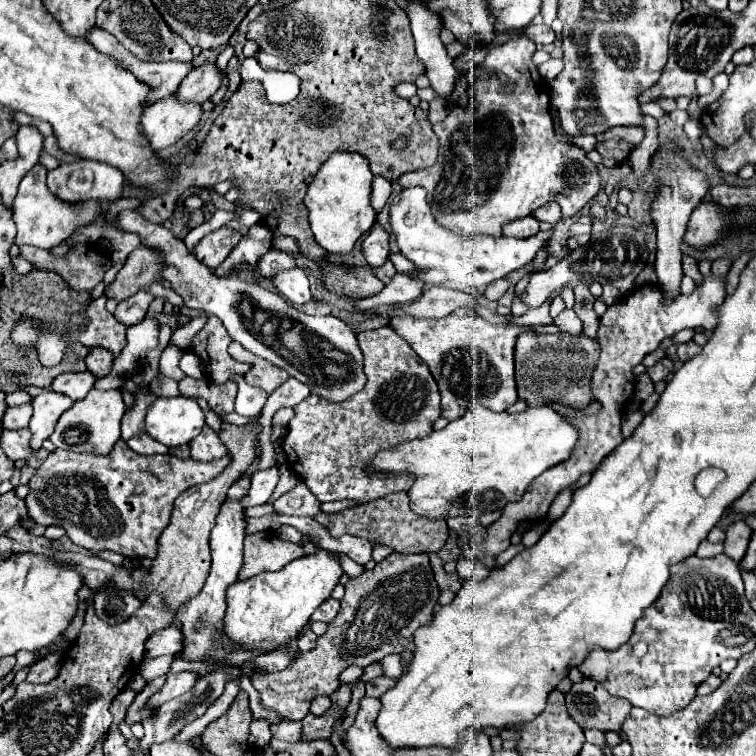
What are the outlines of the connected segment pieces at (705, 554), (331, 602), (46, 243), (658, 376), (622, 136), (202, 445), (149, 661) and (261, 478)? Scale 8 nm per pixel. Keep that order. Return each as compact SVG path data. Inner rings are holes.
M703 540L699 544L699 550L697 550L697 556L699 558L711 558L711 556L717 556L723 552L723 544L711 544L709 540Z
M329 598L327 602L323 602L311 616L311 620L323 620L323 622L331 622L333 616L337 616L339 612L339 600Z
M35 164L27 176L23 178L23 182L19 184L19 192L13 204L13 216L15 216L15 224L17 224L17 236L15 236L15 244L17 246L37 246L43 250L55 248L59 244L63 244L69 236L73 236L75 230L91 224L93 220L97 220L101 216L101 202L97 200L87 200L87 202L65 202L59 200L45 184L47 178L47 168L41 164Z
M661 358L657 364L647 368L647 374L650 376L653 382L659 382L659 380L665 380L673 370L673 362L669 358Z
M631 126L631 128L611 128L609 132L599 134L599 136L597 136L597 140L625 140L625 142L629 142L629 144L637 146L637 144L641 144L643 136L645 136L643 128Z
M205 426L201 434L195 440L191 440L189 446L191 446L191 458L195 460L217 460L227 454L217 432L209 426Z
M157 656L157 658L145 658L143 666L141 666L141 674L145 678L145 682L151 682L157 676L163 676L169 672L173 656Z
M271 466L267 470L255 470L251 474L249 494L241 500L243 508L265 504L271 498L277 482L279 482L279 470L277 470L277 466Z

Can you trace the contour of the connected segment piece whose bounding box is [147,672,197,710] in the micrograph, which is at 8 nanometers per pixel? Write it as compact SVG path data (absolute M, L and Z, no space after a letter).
M181 672L181 674L167 674L167 682L163 684L163 688L159 692L155 692L149 700L147 700L147 708L159 708L159 704L165 704L167 700L173 700L175 696L181 696L183 692L191 690L193 684L197 680L195 672Z

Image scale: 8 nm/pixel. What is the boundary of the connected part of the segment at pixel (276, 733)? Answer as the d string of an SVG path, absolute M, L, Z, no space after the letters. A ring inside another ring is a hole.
M283 720L275 726L271 726L271 732L273 732L273 738L287 740L287 742L299 742L301 736L303 736L299 722L291 722L291 720Z

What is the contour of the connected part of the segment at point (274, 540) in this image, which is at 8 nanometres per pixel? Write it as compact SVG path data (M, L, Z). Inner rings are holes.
M275 532L249 534L245 536L245 562L239 578L249 580L267 570L279 570L303 554L297 544L281 540Z

